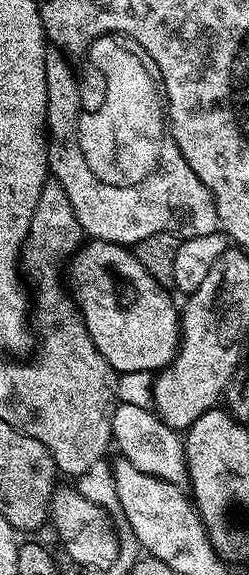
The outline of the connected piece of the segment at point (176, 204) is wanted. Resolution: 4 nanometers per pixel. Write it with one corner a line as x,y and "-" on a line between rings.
173,142
161,146
157,168
158,172
150,178
145,177
136,182
113,183
110,190
142,190
142,202
150,202
150,210
166,218
166,226
162,226
162,235
177,234
179,239
184,239
215,233
218,216
213,192
201,182
200,176
196,176
193,168
184,160
180,148

